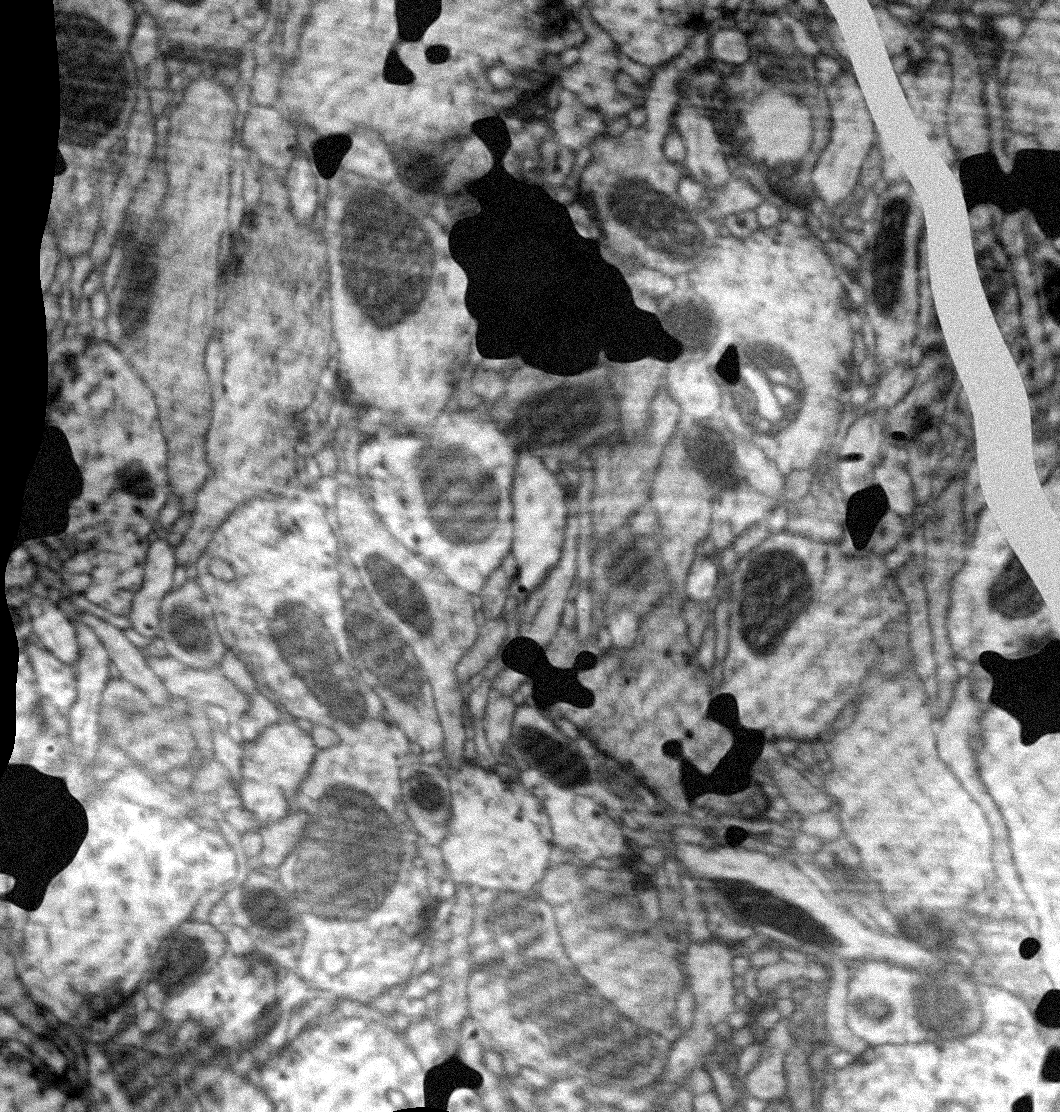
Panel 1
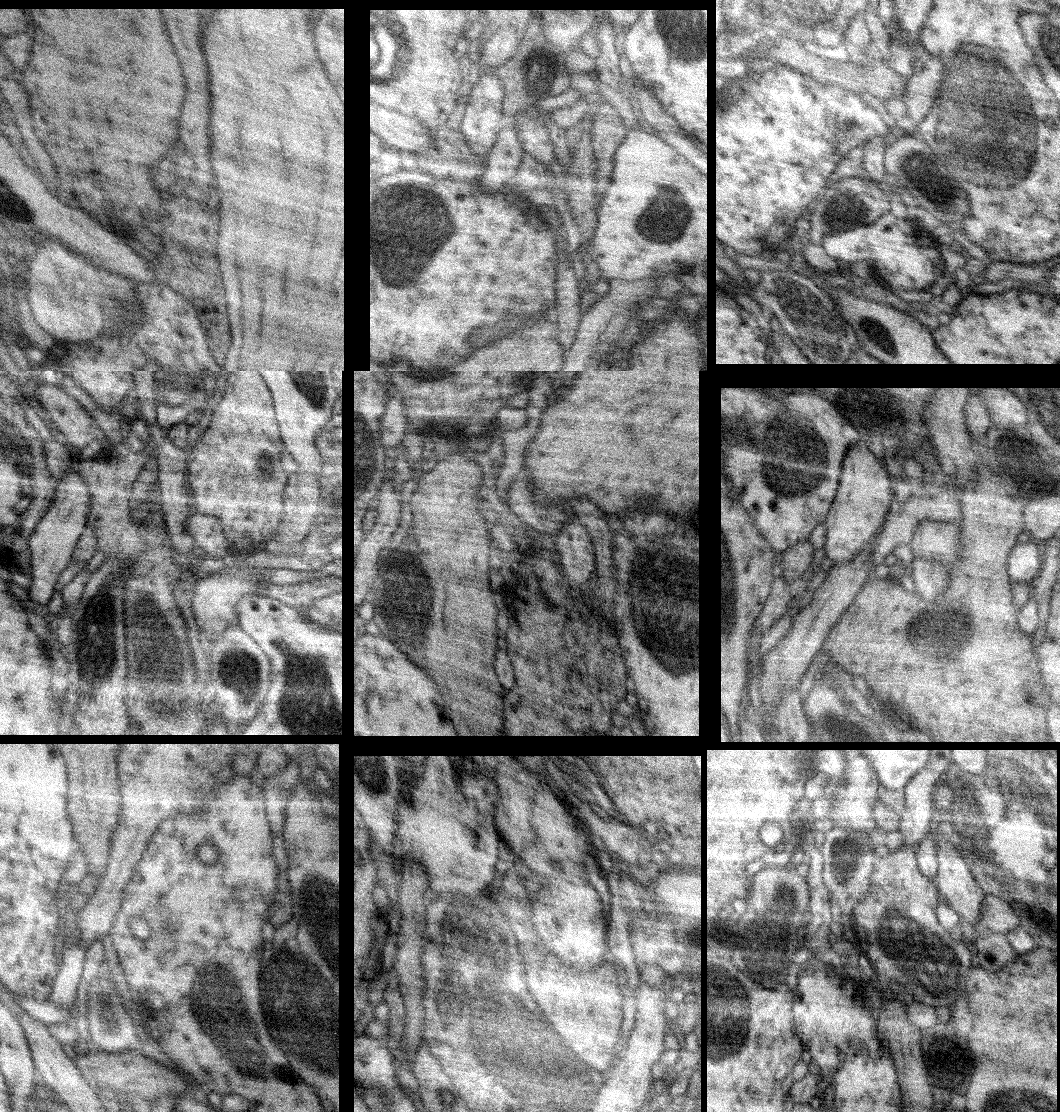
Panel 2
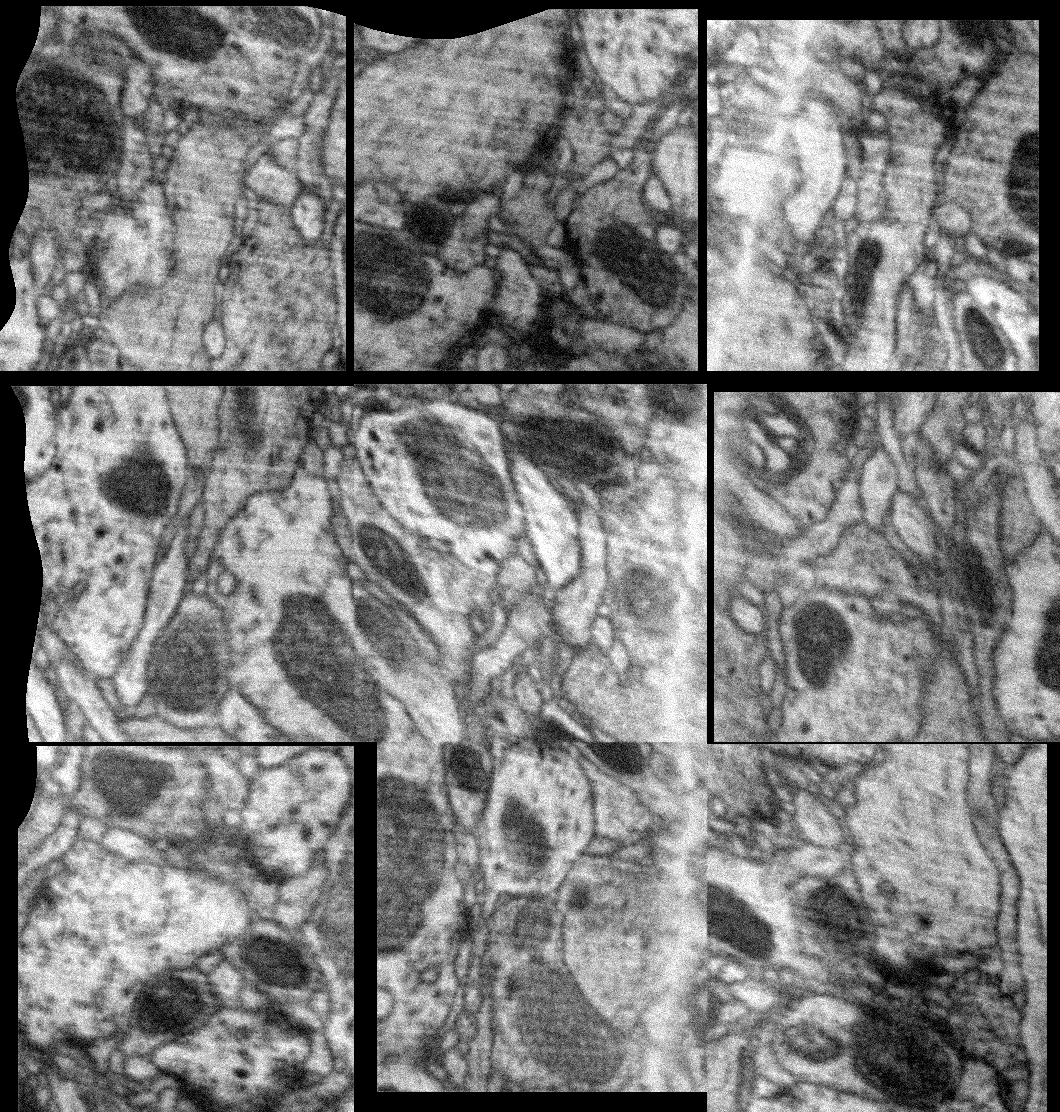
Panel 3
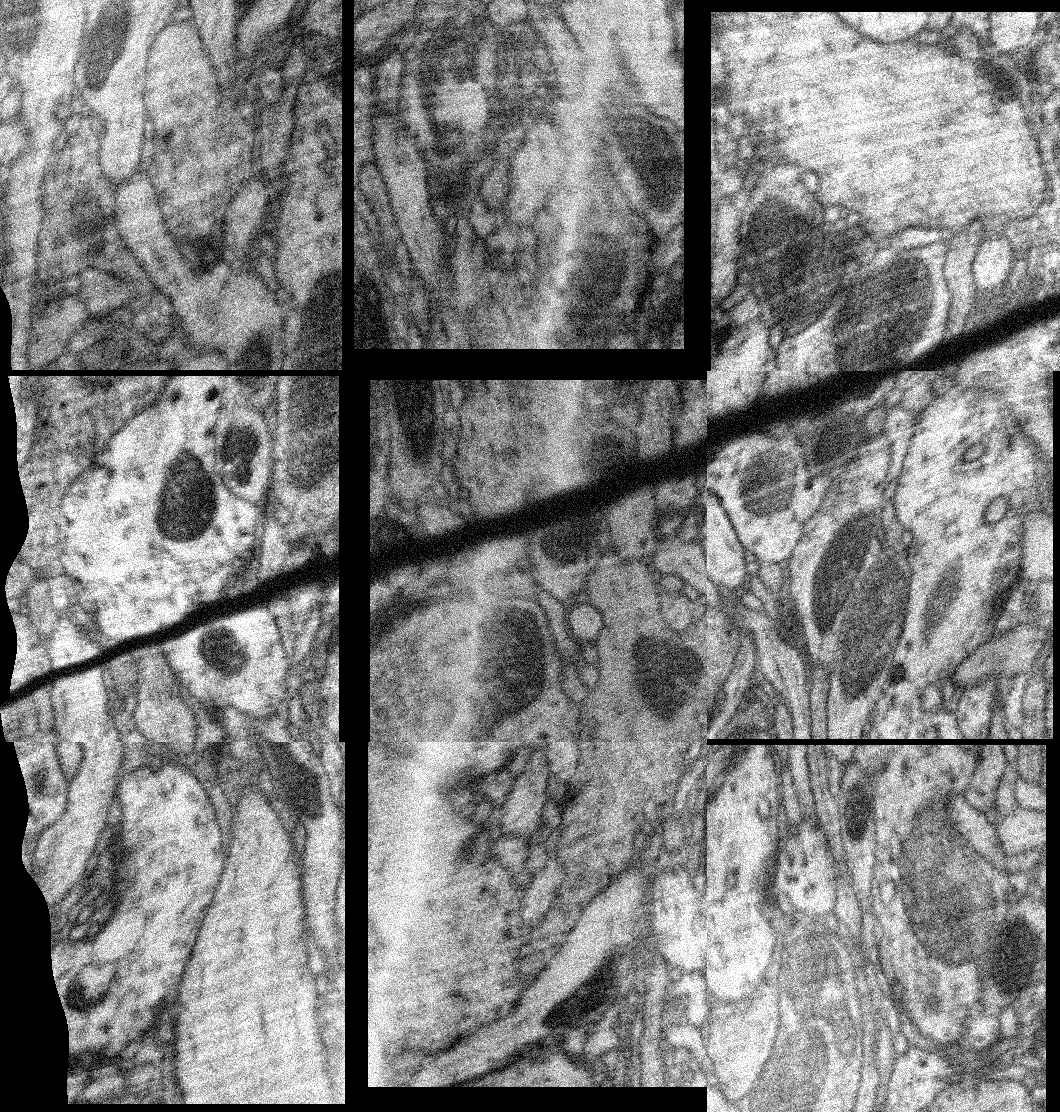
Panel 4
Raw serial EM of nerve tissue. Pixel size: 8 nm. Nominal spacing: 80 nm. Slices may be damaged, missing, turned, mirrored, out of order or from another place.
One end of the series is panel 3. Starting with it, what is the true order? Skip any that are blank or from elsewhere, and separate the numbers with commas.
3, 1, 2, 4

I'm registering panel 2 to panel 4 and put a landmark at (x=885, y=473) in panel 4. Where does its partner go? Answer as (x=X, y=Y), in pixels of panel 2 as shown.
(x=295, y=846)

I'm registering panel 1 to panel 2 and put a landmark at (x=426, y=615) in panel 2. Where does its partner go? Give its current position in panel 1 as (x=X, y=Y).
(x=154, y=313)

